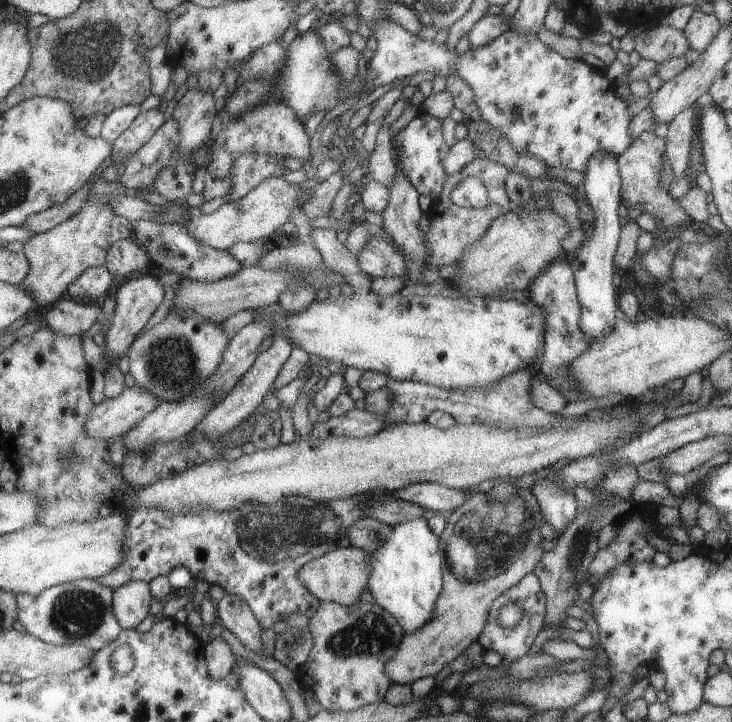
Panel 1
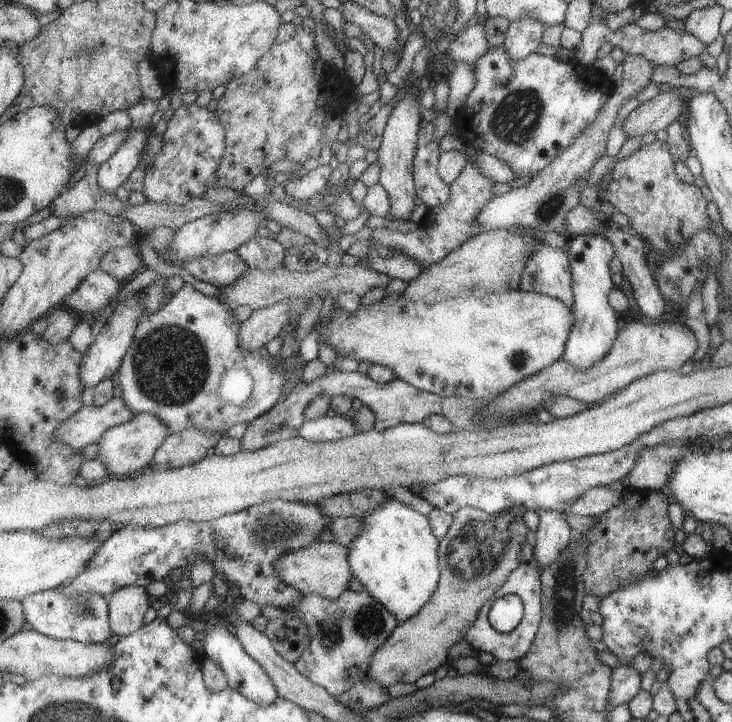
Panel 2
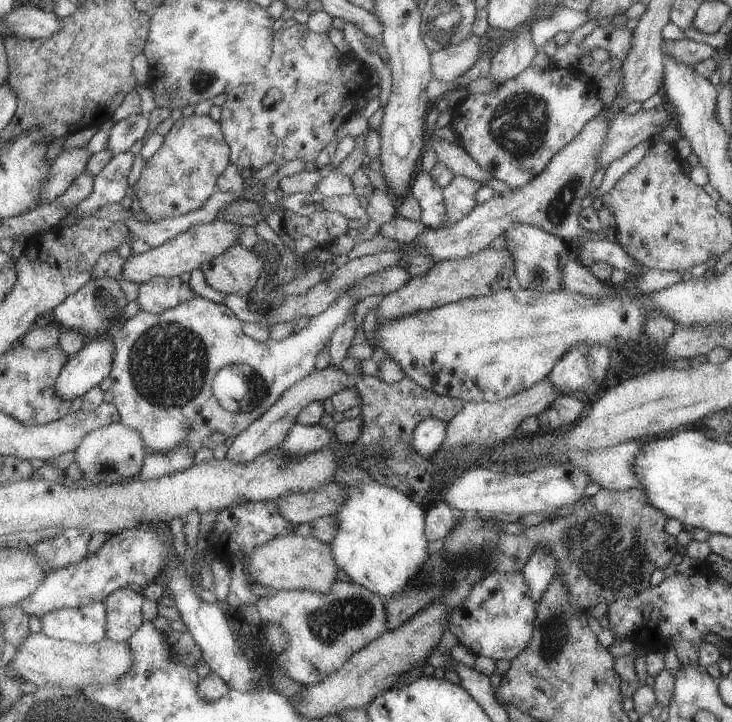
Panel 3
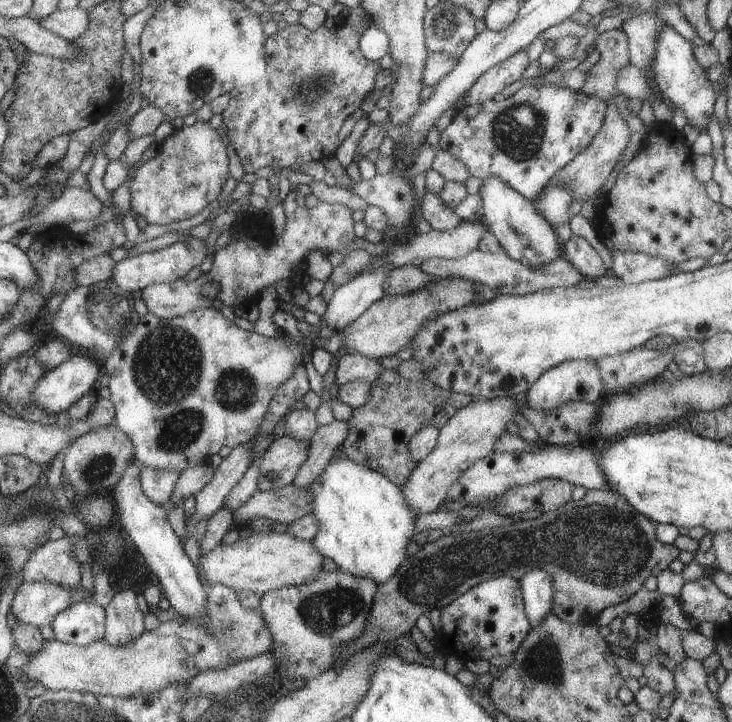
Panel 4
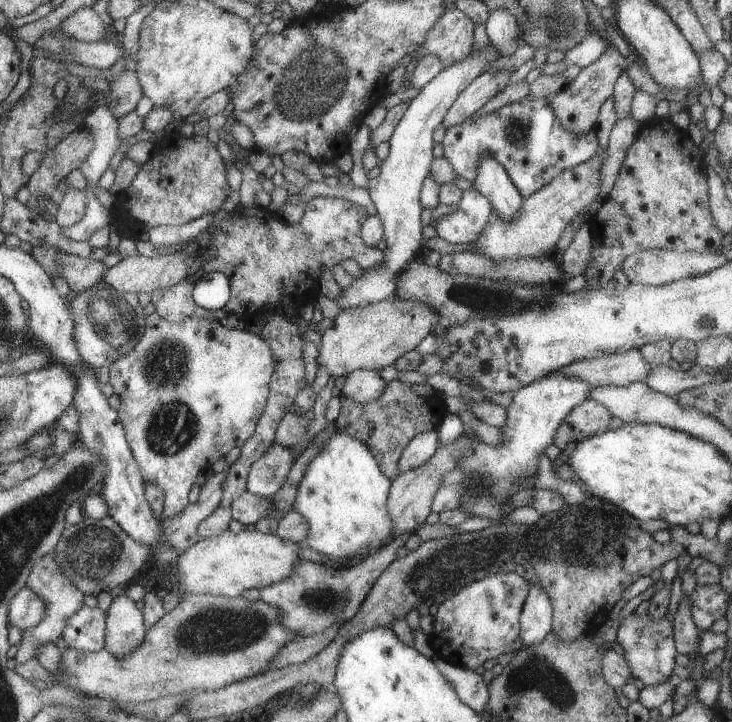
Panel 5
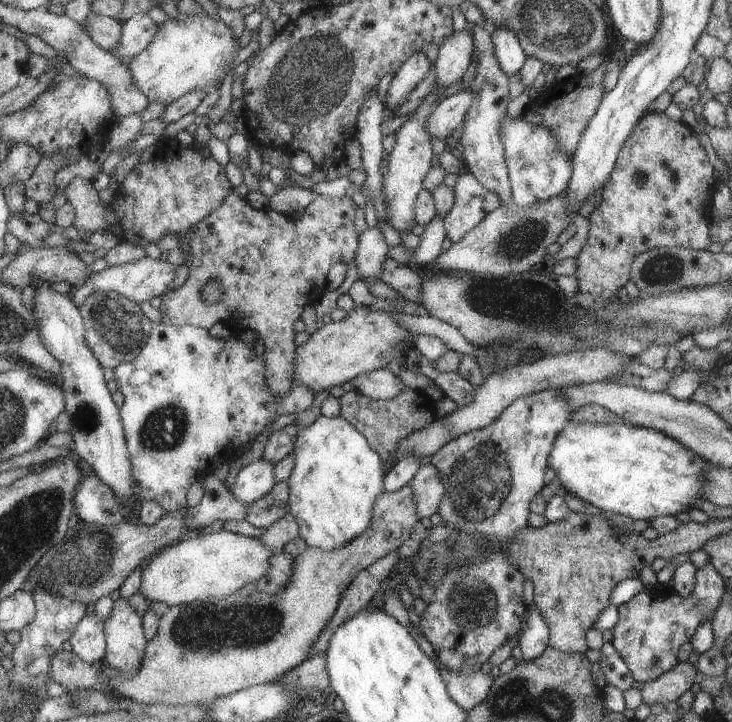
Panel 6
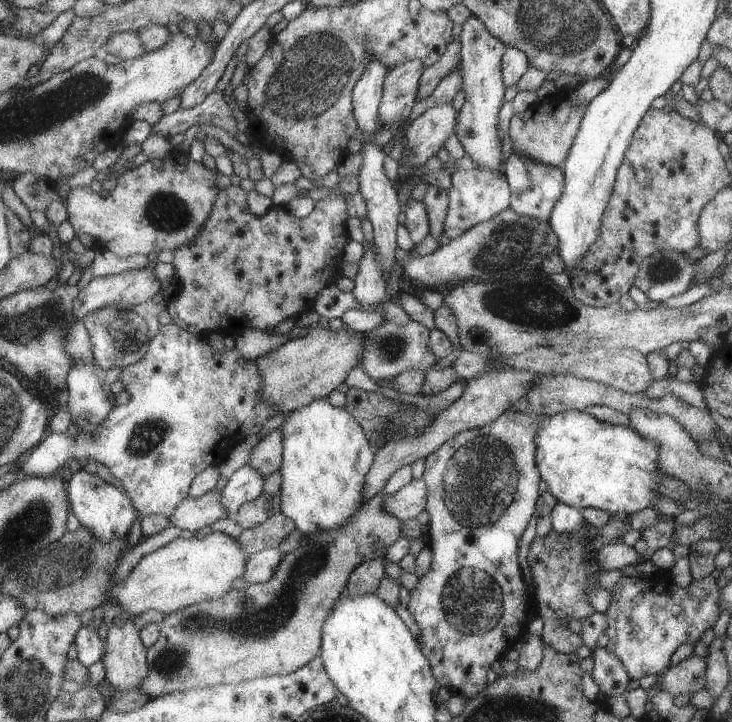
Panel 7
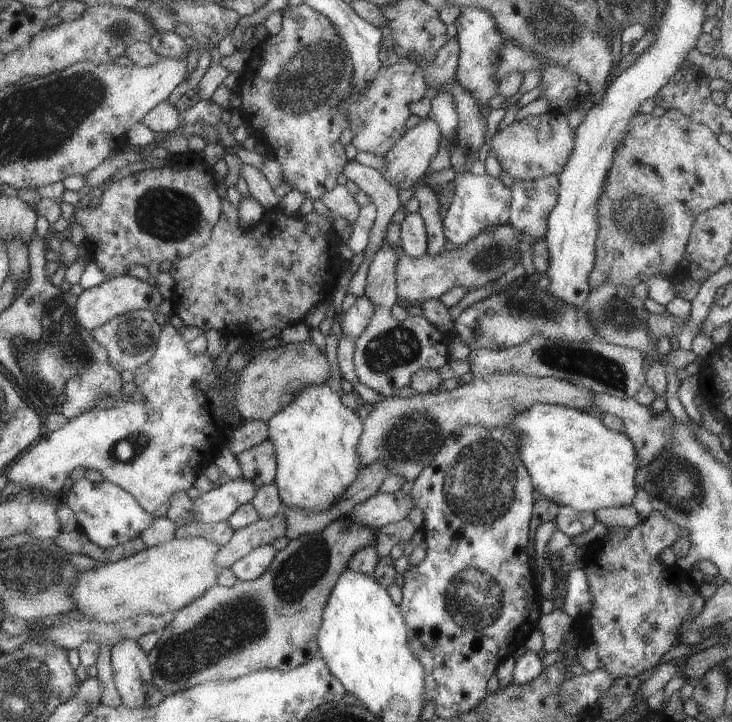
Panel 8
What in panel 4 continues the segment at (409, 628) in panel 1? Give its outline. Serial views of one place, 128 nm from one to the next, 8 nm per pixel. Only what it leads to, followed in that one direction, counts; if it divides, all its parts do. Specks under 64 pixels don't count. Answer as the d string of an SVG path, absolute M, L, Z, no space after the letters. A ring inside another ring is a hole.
M333 454L307 490L313 496L311 514L319 527L311 544L319 554L331 558L339 569L371 578L377 585L391 579L406 560L405 546L413 534L415 520L415 514L403 500L402 490L379 472L349 460L345 454L341 458Z

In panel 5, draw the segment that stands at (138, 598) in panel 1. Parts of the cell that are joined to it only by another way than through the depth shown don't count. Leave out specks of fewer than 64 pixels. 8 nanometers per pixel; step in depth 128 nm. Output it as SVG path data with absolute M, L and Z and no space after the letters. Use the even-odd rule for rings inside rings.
M125 593L113 598L105 614L105 650L115 658L127 658L143 642L143 616Z

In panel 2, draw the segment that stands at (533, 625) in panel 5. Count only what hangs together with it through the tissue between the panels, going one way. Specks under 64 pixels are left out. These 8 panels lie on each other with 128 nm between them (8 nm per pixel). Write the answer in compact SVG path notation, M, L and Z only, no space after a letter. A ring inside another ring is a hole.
M535 510L539 523L535 531L535 547L530 549L529 561L538 568L546 567L569 542L571 528L561 511Z

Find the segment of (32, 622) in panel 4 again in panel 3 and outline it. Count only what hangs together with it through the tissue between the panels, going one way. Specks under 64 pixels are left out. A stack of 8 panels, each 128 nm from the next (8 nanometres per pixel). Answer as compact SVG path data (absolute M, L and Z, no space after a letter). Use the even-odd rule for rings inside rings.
M168 524L160 531L143 526L123 529L106 538L95 552L88 553L79 562L51 571L38 588L20 603L27 616L42 617L51 609L59 607L82 607L91 601L104 601L111 592L127 584L145 586L149 580L166 568L166 561L172 556L173 534Z

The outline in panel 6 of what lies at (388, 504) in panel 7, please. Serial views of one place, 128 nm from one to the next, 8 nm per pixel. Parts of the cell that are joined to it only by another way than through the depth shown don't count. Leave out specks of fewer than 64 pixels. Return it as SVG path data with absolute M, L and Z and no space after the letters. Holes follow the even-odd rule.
M431 463L421 465L411 477L409 484L419 518L431 516L444 500L447 480L442 480L441 473Z

